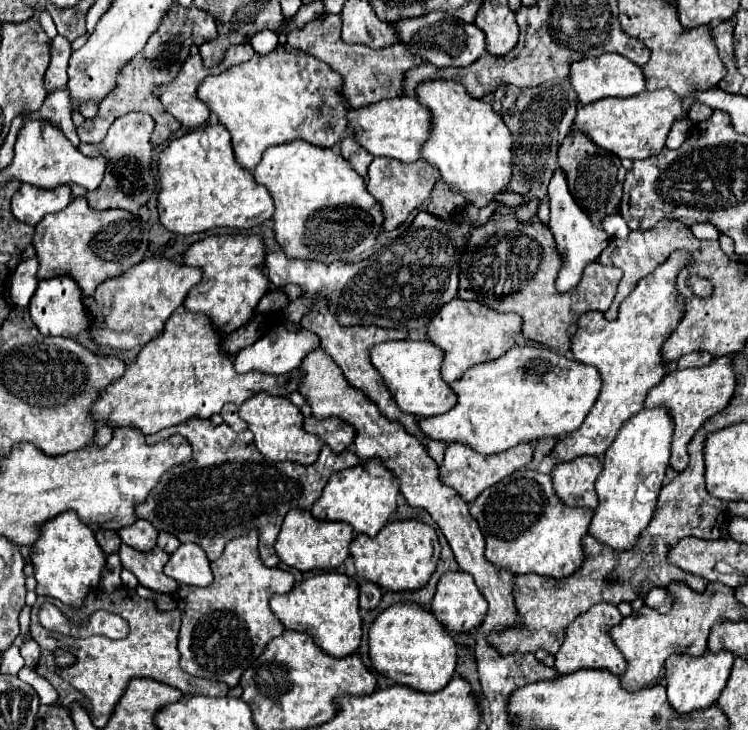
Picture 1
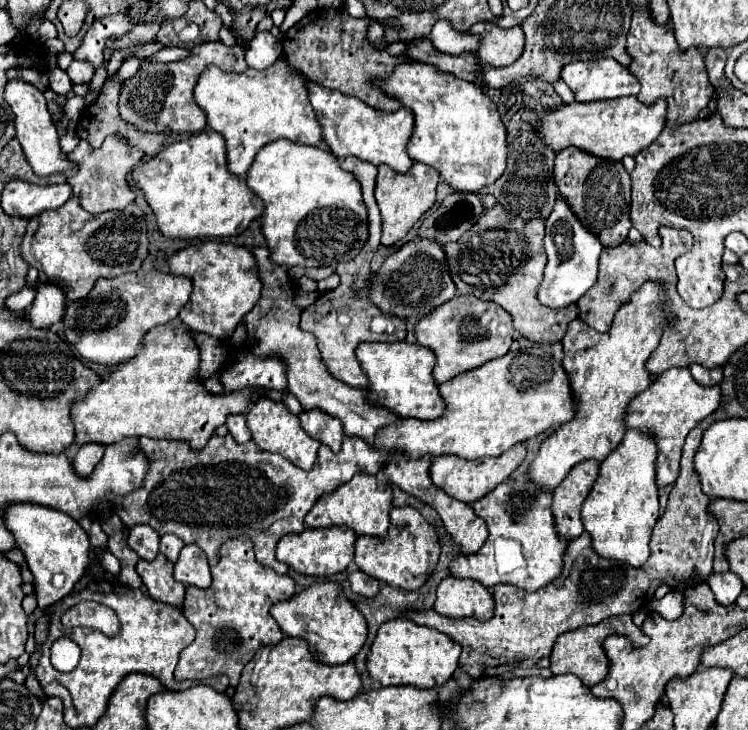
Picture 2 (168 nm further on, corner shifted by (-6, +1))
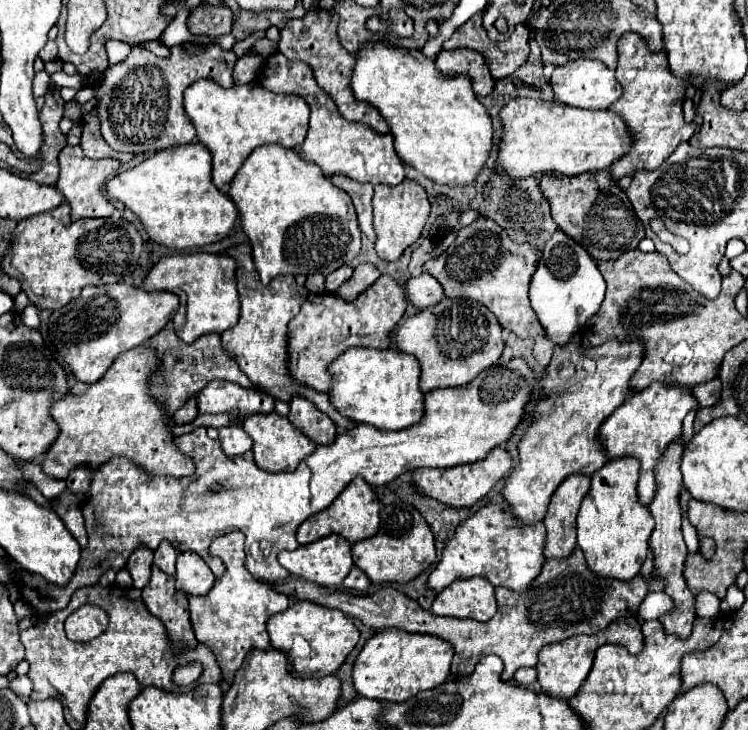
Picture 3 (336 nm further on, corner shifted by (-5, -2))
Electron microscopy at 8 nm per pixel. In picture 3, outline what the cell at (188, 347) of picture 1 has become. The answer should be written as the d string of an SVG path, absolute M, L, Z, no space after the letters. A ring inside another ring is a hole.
M140 345L118 355L110 369L82 395L66 395L54 403L50 415L58 423L60 433L42 459L44 475L64 481L70 471L78 467L98 469L112 457L126 457L148 475L168 475L176 479L194 475L194 463L172 443L172 421L166 421L162 407L154 405L154 399L148 397L146 377L156 371L156 363L154 351Z

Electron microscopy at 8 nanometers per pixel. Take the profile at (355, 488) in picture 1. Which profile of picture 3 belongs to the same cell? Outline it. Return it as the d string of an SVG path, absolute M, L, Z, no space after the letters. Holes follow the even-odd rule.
M354 479L354 481L334 499L334 503L332 503L328 509L320 511L320 513L316 513L316 515L312 515L312 517L308 517L308 519L298 527L298 531L296 531L296 541L298 541L300 545L308 545L308 543L314 543L314 541L322 539L322 537L328 537L328 535L332 535L332 533L344 537L344 539L350 541L350 543L368 539L368 537L372 537L372 535L378 531L378 513L380 513L380 503L378 503L378 499L376 499L376 493L370 489L370 485L368 485L364 479Z

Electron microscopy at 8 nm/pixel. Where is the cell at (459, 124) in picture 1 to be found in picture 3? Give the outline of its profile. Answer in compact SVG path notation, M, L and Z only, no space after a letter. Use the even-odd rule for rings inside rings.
M386 41L364 43L354 57L356 63L350 79L350 89L358 101L370 103L386 119L390 133L394 137L394 149L398 157L436 183L450 187L472 183L490 155L492 121L484 105L476 99L470 77L468 75L448 77L440 73L434 61L426 57L420 49L404 49L388 45Z

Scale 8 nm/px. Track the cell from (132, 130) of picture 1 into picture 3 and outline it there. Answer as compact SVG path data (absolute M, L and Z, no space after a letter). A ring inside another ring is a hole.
M66 145L60 151L58 161L60 161L60 177L56 181L56 189L70 203L70 209L72 209L70 217L72 217L72 221L88 219L88 217L110 217L114 213L114 207L104 197L102 185L116 173L116 169L120 167L120 161L116 161L116 159L98 159L98 161L92 161L92 159L88 159L82 153L80 147L72 147L72 145Z

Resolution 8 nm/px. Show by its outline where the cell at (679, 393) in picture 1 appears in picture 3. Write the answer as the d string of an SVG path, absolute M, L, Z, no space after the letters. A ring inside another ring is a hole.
M652 383L644 391L626 397L622 407L618 407L618 411L614 411L614 415L610 415L602 423L598 431L598 441L604 447L608 461L620 457L636 457L640 461L640 505L648 505L650 499L654 499L654 463L658 463L666 447L682 435L682 421L690 409L698 409L698 401L692 397L692 391L688 387Z

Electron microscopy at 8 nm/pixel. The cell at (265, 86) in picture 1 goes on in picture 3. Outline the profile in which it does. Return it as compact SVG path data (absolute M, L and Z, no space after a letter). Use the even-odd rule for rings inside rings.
M200 79L184 91L184 111L196 127L198 141L212 155L212 181L224 191L234 179L242 161L260 145L278 143L298 149L306 137L310 109L296 95L278 95L262 91L258 85L238 85L230 89L218 87L212 79Z

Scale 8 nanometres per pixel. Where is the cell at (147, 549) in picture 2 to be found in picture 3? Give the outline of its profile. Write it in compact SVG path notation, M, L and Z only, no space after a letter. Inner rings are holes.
M138 547L138 551L130 555L126 565L126 569L134 579L136 589L146 587L146 581L150 581L150 567L152 567L152 551L146 551L146 547Z

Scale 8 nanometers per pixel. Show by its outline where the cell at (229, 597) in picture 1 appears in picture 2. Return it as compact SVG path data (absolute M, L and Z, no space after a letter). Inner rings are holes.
M249 538L227 540L221 548L221 560L211 568L213 584L205 590L187 586L185 602L181 606L185 618L193 624L197 636L183 648L179 664L175 668L175 678L203 680L209 676L225 674L231 686L239 684L241 670L253 660L255 652L265 644L277 644L283 638L279 624L269 614L275 602L289 600L295 594L295 582L287 574L277 574L275 570L259 564L255 560L253 542Z

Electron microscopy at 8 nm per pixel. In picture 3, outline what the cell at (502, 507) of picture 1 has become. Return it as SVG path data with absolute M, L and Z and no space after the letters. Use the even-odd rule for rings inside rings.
M488 503L480 507L472 517L460 523L446 543L440 561L432 569L426 579L428 589L440 593L456 579L470 579L474 575L486 577L494 587L502 585L512 591L524 591L532 579L536 579L538 571L544 565L544 541L546 529L542 523L524 527L522 523L512 519L512 513L506 503Z

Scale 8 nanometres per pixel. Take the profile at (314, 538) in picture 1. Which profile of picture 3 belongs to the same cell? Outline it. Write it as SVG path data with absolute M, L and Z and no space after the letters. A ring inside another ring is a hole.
M338 535L324 537L312 545L298 547L296 551L282 551L278 561L290 575L324 587L342 585L354 565L350 543Z

